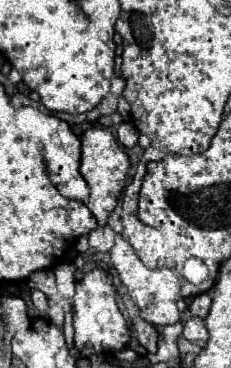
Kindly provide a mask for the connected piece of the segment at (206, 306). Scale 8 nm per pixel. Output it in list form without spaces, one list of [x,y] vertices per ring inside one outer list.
[[[198,294],[198,296],[194,296],[192,298],[192,302],[190,302],[190,312],[194,314],[194,316],[198,316],[198,318],[206,318],[206,314],[208,314],[208,310],[210,310],[210,294]]]

